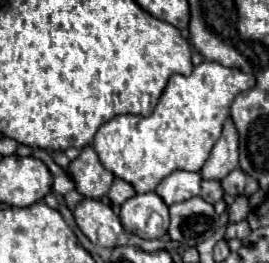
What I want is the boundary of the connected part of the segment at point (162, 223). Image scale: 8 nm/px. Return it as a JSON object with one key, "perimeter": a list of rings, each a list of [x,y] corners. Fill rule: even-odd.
{"perimeter":[[[135,194],[121,206],[121,224],[125,232],[143,239],[158,239],[169,228],[169,208],[155,194]]]}

